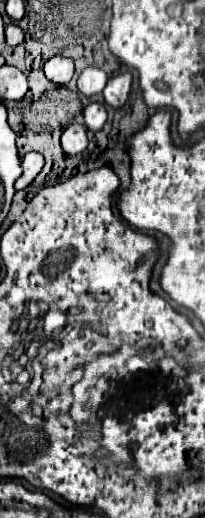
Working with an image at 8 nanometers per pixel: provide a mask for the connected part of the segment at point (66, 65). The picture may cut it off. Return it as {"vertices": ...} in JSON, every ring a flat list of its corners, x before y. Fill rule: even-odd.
{"vertices":[[56,55,56,57,46,61,44,75,46,75,48,81,52,81,56,85,66,85,74,75,74,61,68,59,68,57]]}

